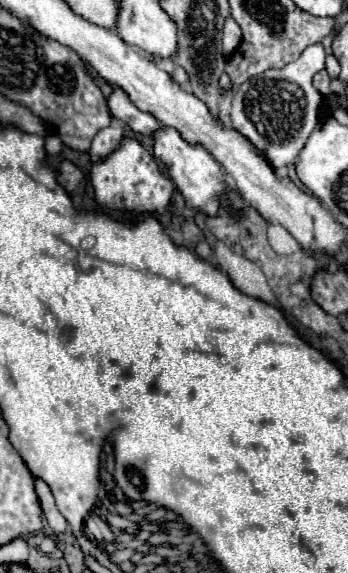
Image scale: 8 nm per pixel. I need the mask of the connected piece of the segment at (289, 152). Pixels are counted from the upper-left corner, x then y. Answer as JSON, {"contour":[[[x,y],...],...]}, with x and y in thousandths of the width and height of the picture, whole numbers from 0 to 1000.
{"contour":[[[925,77],[885,80],[856,105],[822,112],[810,122],[764,122],[707,140],[667,171],[667,220],[701,241],[724,244],[782,293],[828,290],[862,269],[879,241],[902,227],[925,199],[925,164],[902,154],[897,133],[931,122],[937,87]]]}

